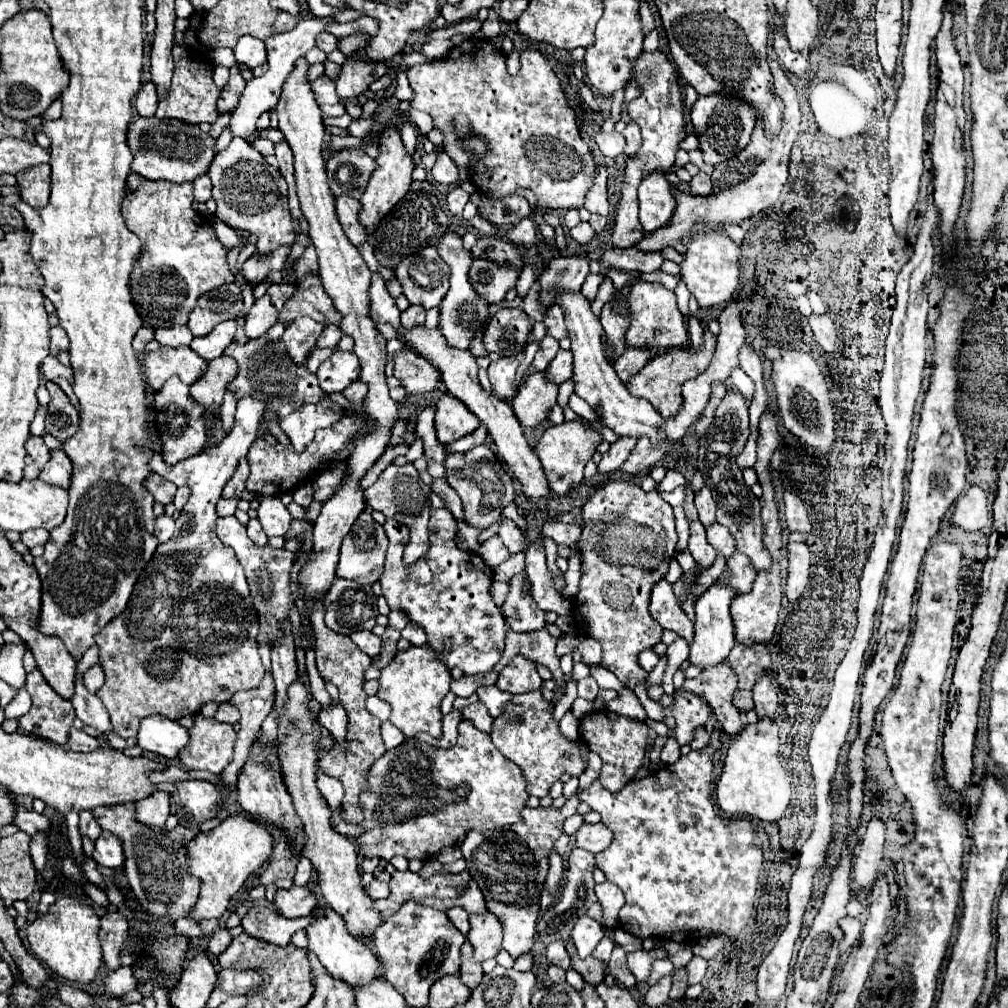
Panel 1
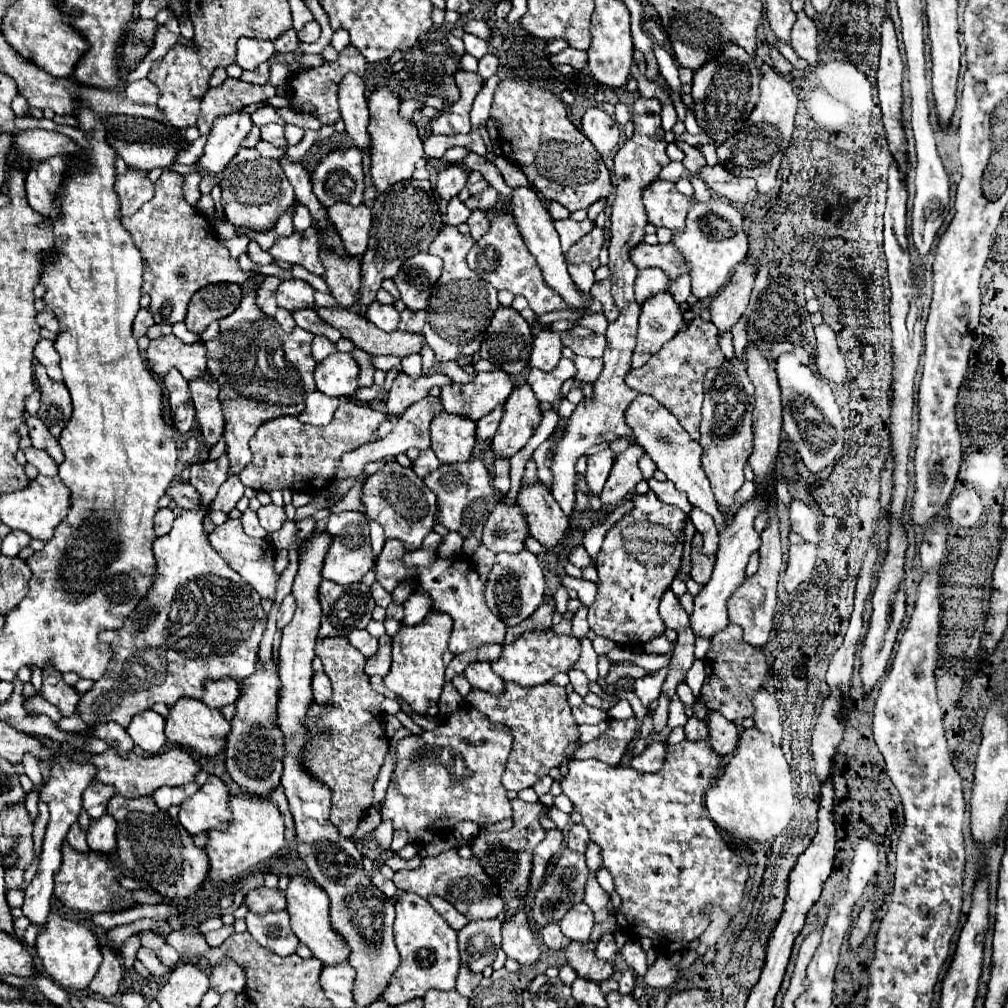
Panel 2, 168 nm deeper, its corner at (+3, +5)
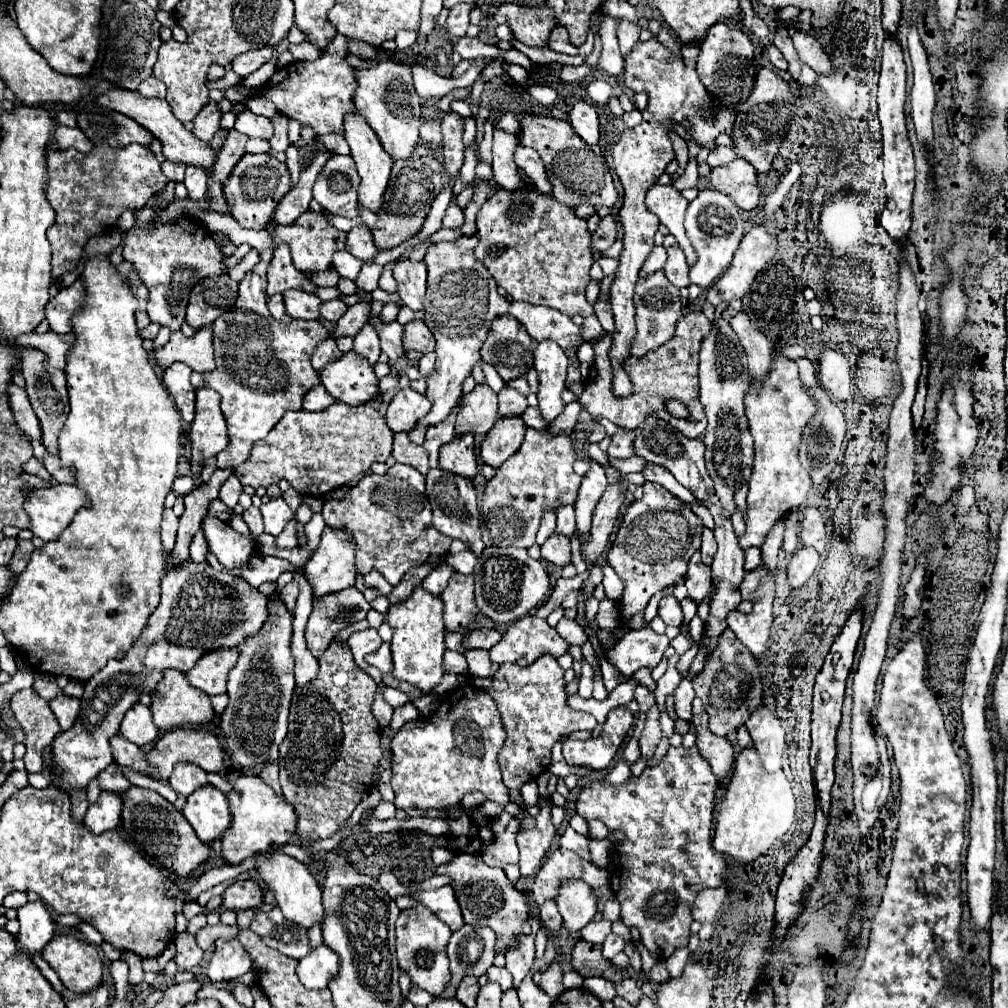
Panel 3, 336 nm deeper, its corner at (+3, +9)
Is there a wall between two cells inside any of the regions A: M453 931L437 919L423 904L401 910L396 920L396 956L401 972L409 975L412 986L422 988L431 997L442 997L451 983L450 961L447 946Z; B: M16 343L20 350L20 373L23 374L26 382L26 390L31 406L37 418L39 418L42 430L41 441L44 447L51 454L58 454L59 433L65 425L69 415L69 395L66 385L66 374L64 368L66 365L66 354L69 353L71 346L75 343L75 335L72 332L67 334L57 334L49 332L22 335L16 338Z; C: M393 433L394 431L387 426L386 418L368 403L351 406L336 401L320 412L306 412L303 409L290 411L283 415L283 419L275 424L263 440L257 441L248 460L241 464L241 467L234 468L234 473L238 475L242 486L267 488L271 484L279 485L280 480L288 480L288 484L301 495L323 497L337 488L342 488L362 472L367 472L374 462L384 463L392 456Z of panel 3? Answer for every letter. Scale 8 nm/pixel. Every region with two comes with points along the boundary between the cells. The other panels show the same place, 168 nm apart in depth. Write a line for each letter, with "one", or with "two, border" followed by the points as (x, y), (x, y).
A: one
B: two, border (21, 349), (24, 347), (40, 349), (53, 367), (63, 369)
C: one

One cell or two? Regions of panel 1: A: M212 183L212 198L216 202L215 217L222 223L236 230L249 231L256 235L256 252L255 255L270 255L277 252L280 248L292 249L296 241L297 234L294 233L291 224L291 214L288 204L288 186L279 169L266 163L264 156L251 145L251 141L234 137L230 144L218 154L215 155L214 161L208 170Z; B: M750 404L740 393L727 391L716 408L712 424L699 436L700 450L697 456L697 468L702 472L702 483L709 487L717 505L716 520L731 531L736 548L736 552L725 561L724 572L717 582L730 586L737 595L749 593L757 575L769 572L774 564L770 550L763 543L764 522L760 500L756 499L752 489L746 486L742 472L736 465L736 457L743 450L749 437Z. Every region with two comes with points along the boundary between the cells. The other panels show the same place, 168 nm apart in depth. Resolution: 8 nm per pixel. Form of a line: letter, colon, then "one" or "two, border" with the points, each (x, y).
A: one
B: two, border (736, 550), (749, 560), (752, 569), (757, 574)

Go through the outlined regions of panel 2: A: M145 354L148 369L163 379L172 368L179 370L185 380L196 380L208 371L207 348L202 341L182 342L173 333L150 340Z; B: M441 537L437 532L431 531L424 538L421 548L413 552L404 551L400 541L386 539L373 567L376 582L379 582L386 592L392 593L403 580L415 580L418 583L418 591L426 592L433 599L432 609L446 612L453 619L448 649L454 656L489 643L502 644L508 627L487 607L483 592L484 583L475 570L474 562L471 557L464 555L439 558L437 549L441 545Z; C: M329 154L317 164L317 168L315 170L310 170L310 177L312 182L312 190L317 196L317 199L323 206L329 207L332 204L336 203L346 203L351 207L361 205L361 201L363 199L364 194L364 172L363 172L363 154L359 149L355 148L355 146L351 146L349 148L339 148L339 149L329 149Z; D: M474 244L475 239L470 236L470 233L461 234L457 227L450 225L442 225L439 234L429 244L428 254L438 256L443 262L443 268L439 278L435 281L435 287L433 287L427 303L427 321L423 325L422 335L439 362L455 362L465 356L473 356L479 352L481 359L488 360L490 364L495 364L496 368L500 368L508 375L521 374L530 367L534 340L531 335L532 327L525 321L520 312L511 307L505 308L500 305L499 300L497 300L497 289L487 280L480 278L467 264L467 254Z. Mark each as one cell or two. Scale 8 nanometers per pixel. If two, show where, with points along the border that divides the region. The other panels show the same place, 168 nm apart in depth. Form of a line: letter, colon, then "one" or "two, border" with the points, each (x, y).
A: one
B: one
C: one
D: two, border (500, 305), (490, 318), (489, 325), (481, 340), (479, 351)

